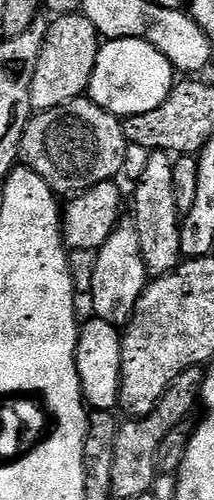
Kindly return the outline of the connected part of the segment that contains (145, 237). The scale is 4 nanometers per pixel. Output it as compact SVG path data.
M155 150L145 155L142 175L134 186L134 215L136 236L140 236L140 256L151 279L170 274L184 260L180 248L183 215L176 204L173 166L175 159L167 151Z

